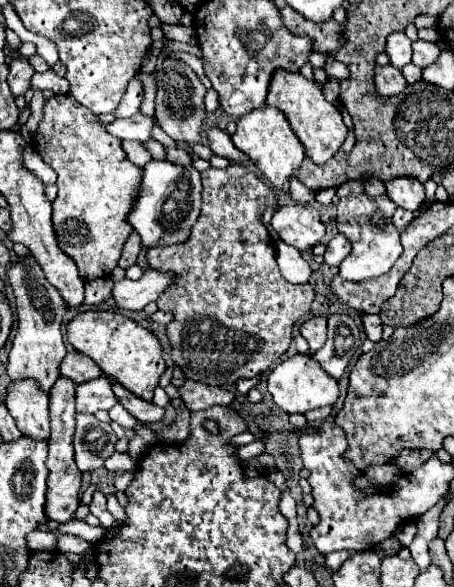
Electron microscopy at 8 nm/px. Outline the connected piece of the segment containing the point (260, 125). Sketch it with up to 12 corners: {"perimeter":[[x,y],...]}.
{"perimeter":[[278,108],[238,120],[232,142],[282,192],[306,156]]}

